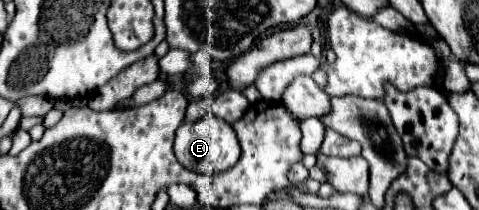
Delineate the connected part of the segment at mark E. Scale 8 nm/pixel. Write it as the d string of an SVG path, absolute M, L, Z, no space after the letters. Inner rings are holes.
M204 115L204 119L180 125L180 129L176 131L174 153L178 161L190 171L218 173L230 169L240 159L240 143L230 123L226 123L224 119L216 119L214 115Z

